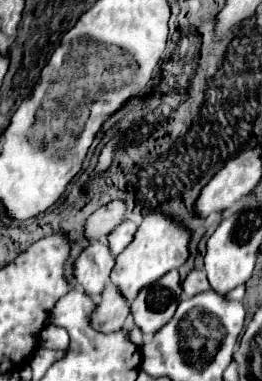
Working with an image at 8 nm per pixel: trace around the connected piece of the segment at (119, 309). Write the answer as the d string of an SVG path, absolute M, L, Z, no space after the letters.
M111 283L101 293L101 301L97 303L97 307L91 315L91 327L101 333L115 333L115 331L123 329L127 315L129 315L129 307L127 307L123 295Z

